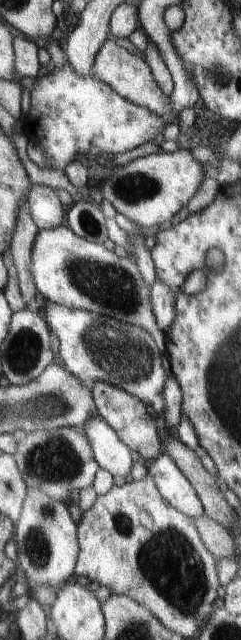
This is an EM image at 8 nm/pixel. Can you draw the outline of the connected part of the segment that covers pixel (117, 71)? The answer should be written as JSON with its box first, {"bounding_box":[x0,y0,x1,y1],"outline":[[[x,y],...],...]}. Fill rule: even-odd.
{"bounding_box":[94,39,179,125],"outline":[[[106,39],[105,45],[101,47],[97,61],[95,61],[94,74],[103,79],[105,84],[111,86],[117,94],[134,105],[143,107],[150,113],[156,114],[157,117],[163,118],[166,124],[179,125],[179,115],[173,113],[169,97],[164,95],[155,83],[148,65],[123,47],[115,45],[113,41]]]}

